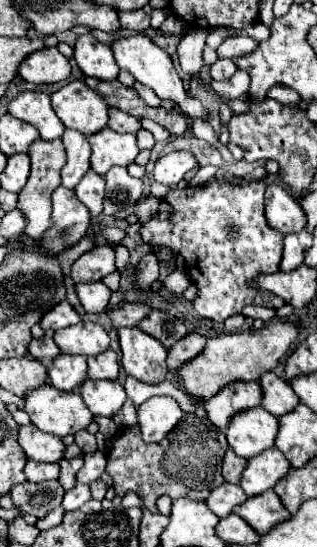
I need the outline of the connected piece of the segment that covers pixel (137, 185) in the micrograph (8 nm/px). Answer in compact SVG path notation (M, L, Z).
M115 166L105 174L105 198L103 198L103 214L111 216L127 206L133 206L143 196L143 182L139 178L129 176L127 168Z

